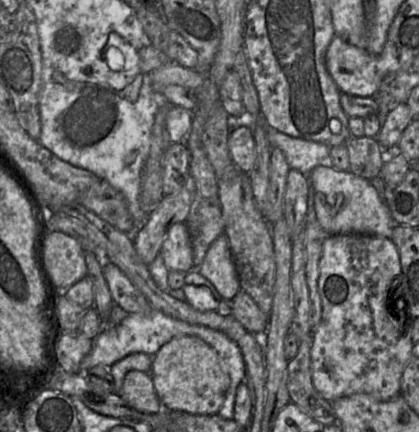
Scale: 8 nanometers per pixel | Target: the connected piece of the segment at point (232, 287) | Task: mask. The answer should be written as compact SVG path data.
M225 233L212 242L199 272L214 285L222 299L232 300L240 290L238 272Z

